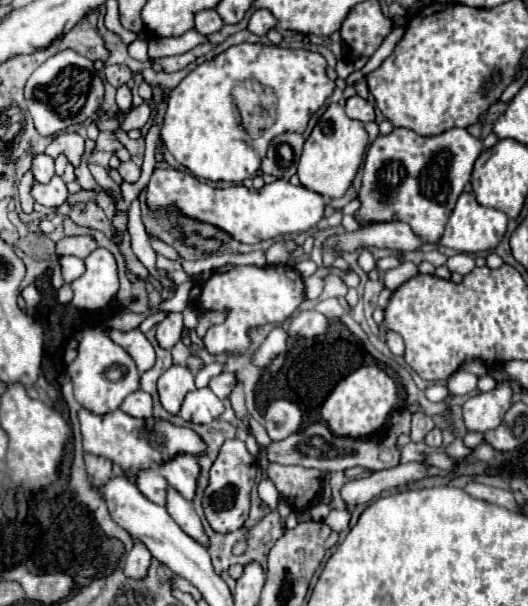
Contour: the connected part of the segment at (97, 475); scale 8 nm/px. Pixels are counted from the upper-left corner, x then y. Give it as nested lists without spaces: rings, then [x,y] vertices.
[[[86,455],[84,459],[86,459],[86,469],[88,469],[88,477],[90,477],[92,487],[100,489],[110,479],[112,463],[108,459],[94,457],[94,455]]]

